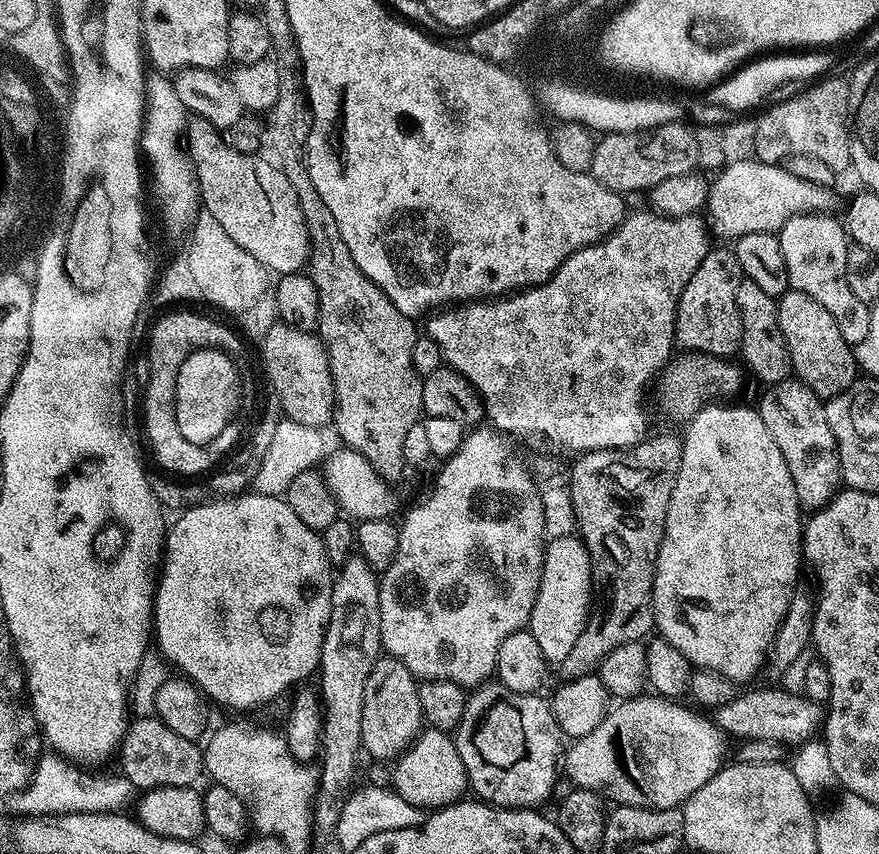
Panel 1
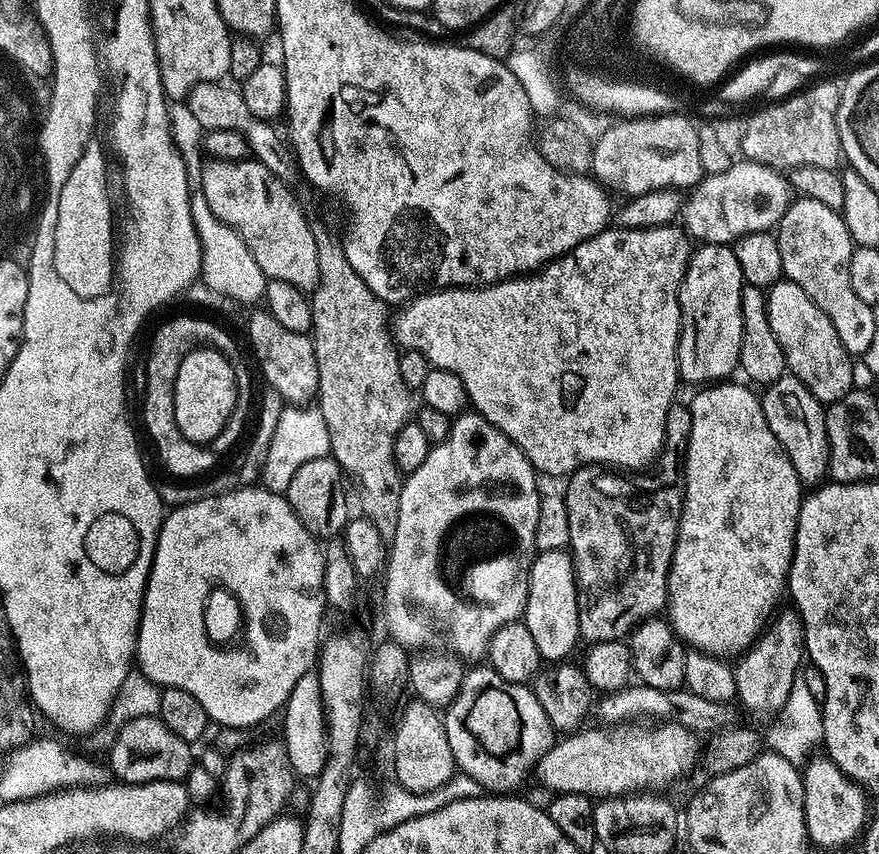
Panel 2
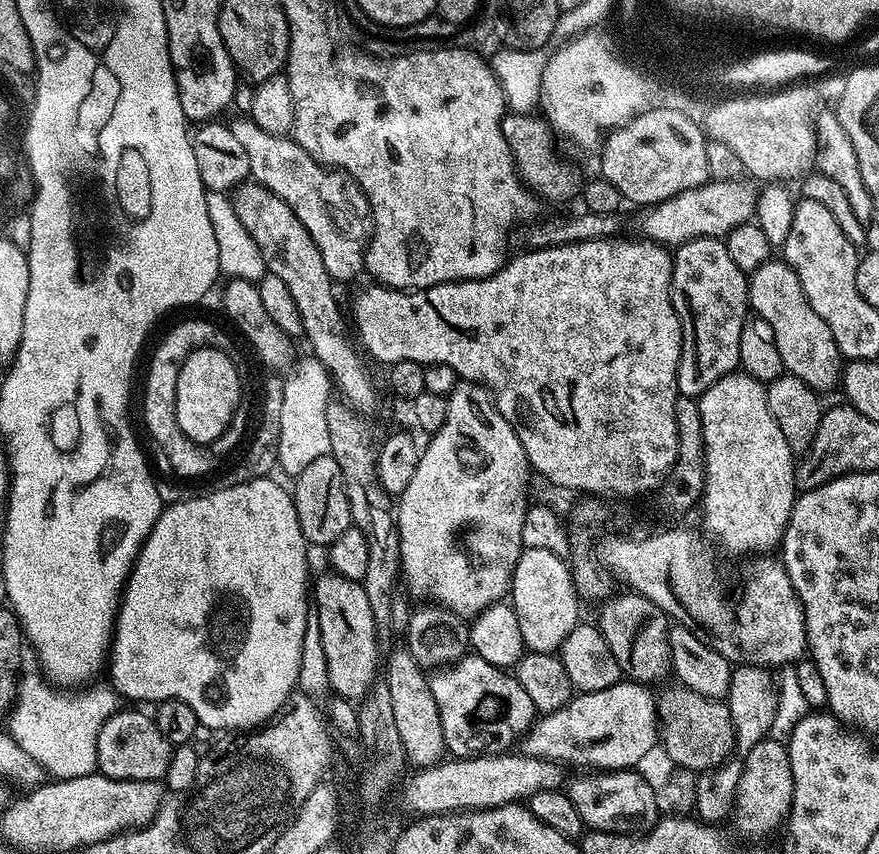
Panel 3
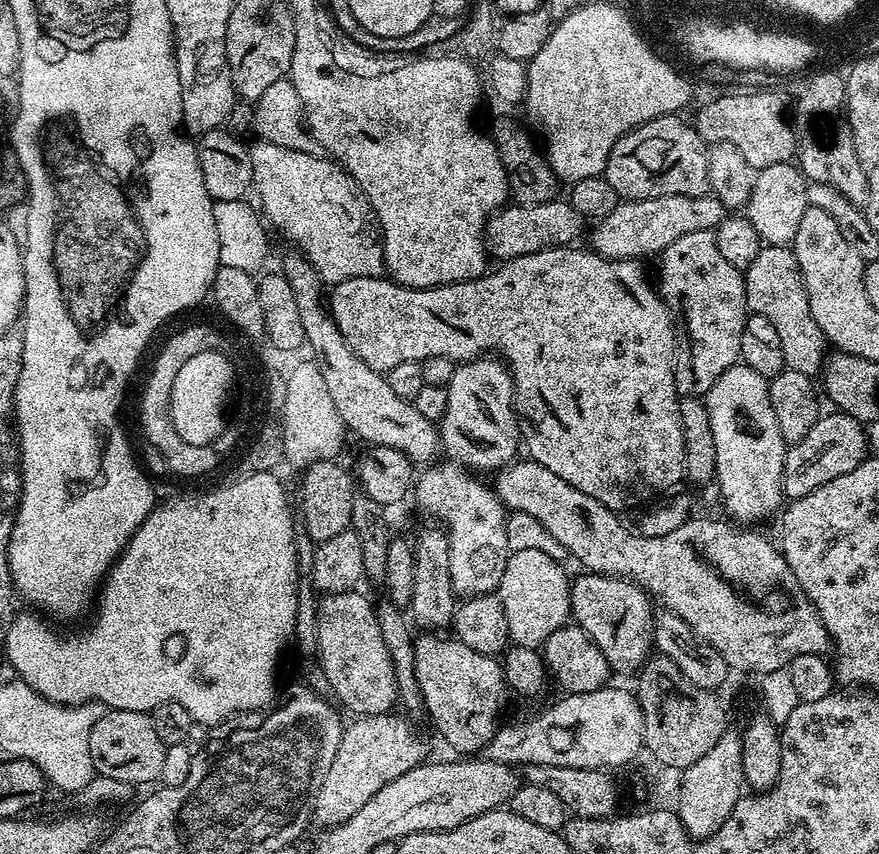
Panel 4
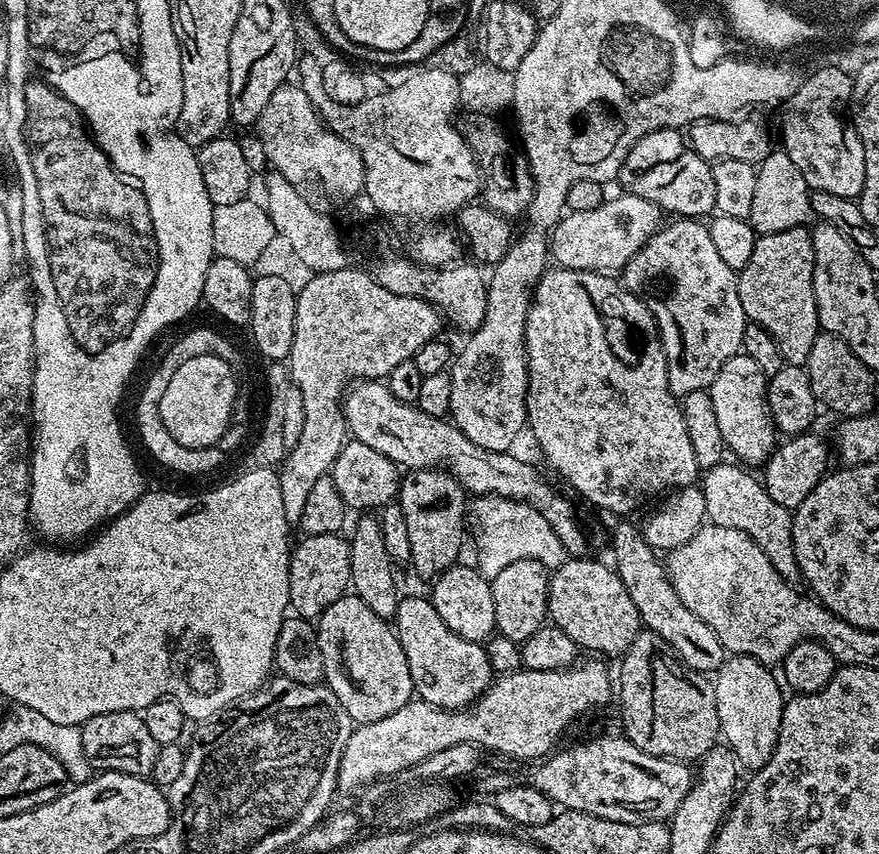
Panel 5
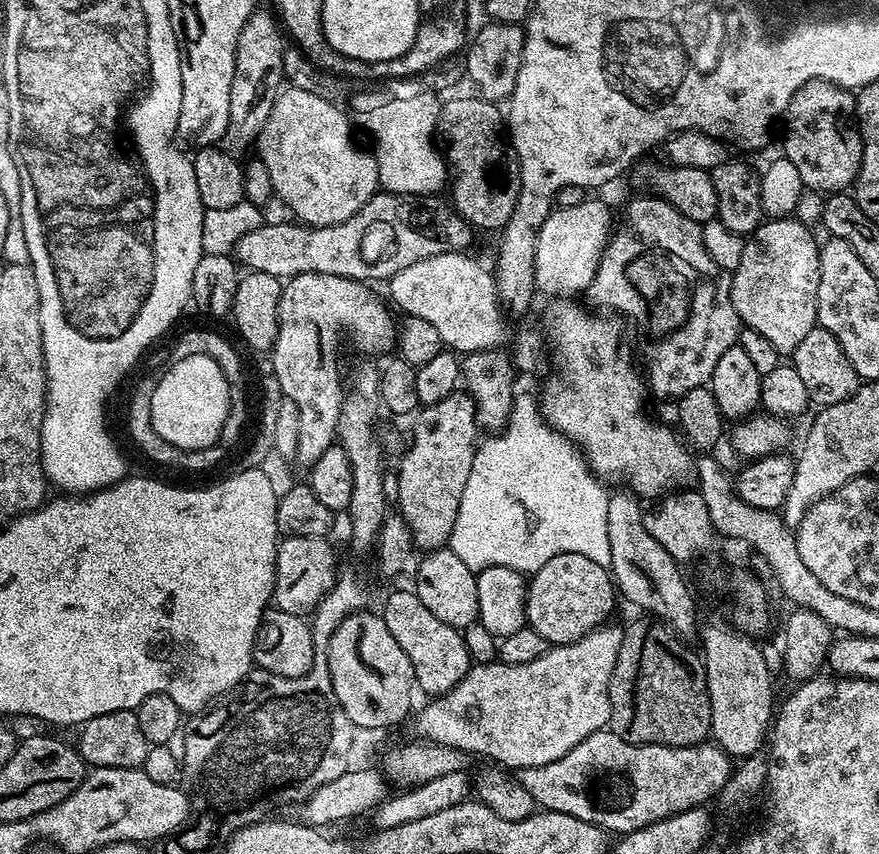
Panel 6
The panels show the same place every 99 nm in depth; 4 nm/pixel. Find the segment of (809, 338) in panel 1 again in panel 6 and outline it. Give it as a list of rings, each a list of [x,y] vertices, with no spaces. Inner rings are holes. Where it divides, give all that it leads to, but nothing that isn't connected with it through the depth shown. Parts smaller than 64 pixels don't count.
[[[791,215],[765,219],[745,239],[744,249],[742,250],[742,262],[738,262],[738,270],[731,273],[732,301],[734,302],[734,310],[740,316],[741,325],[758,330],[758,334],[762,334],[762,338],[767,338],[770,346],[774,346],[774,350],[778,350],[781,354],[793,352],[798,346],[798,342],[802,342],[802,338],[806,338],[806,334],[810,334],[810,330],[817,327],[816,303],[818,302],[818,274],[820,273],[820,244],[818,240],[812,237],[812,232],[813,229],[809,225],[803,224],[802,221],[793,218]]]

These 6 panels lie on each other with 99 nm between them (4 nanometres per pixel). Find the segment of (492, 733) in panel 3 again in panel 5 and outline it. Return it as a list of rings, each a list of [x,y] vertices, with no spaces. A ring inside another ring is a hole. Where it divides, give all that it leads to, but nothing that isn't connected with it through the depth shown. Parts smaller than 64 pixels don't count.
[[[405,595],[396,611],[394,627],[406,653],[406,663],[410,665],[412,691],[419,699],[449,710],[466,708],[492,683],[494,673],[485,645],[454,634],[454,630],[438,618],[431,599]]]

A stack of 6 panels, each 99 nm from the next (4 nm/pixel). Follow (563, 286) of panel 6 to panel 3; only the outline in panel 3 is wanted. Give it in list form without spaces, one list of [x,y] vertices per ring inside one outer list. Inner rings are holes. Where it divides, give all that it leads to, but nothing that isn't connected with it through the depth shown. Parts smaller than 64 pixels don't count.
[[[747,179],[714,180],[699,184],[697,188],[674,194],[660,204],[647,209],[643,235],[665,246],[679,246],[687,240],[697,240],[703,236],[725,237],[734,226],[749,223],[756,215],[758,189],[755,183]]]

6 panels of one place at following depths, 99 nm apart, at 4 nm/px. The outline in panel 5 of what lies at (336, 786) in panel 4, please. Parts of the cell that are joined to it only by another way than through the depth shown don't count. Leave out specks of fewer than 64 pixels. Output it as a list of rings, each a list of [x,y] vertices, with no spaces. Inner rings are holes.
[[[600,658],[588,659],[592,660],[562,670],[530,670],[521,667],[519,671],[497,675],[488,685],[488,689],[466,708],[449,710],[413,698],[410,702],[406,702],[406,706],[402,706],[402,710],[394,710],[394,714],[378,718],[378,722],[355,725],[346,742],[346,750],[342,750],[342,762],[338,766],[336,779],[337,789],[341,793],[356,791],[359,793],[369,784],[394,777],[402,770],[422,762],[422,758],[430,758],[430,754],[435,754],[438,750],[458,746],[458,742],[477,744],[479,748],[489,753],[501,752],[521,762],[536,762],[547,757],[561,743],[560,735],[575,720],[580,720],[587,712],[602,707],[611,696],[613,699],[614,684],[613,681],[612,684],[608,681],[608,668],[604,665],[607,663]]]

